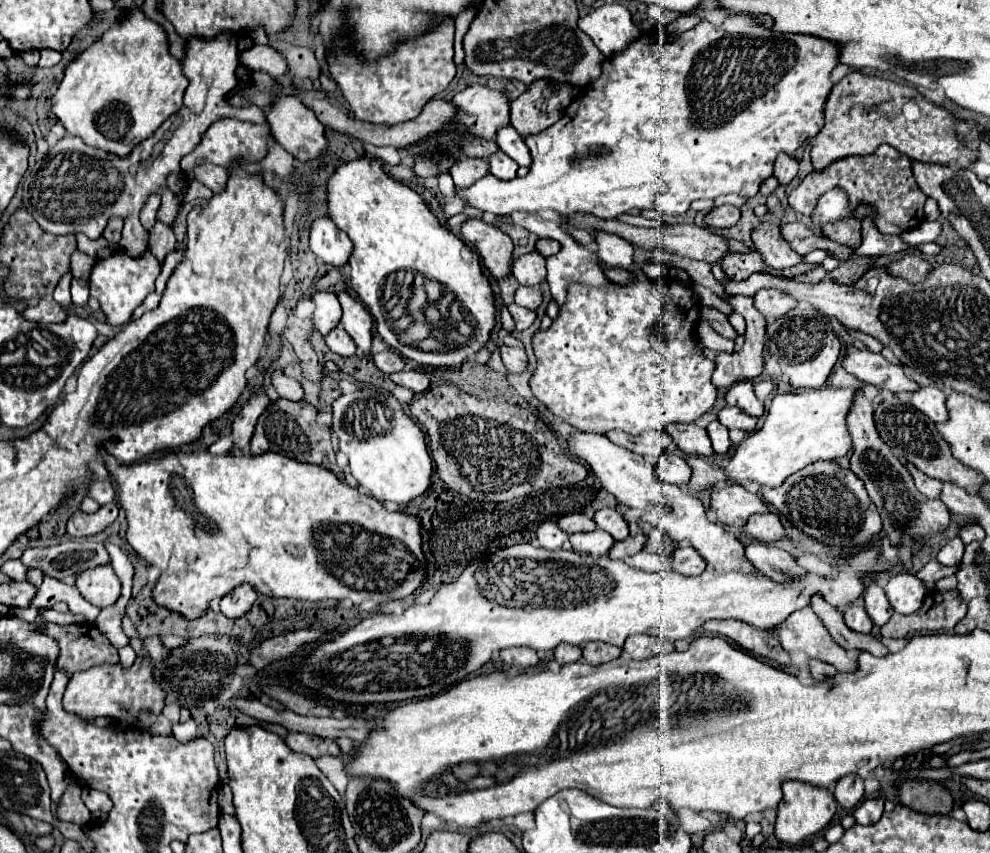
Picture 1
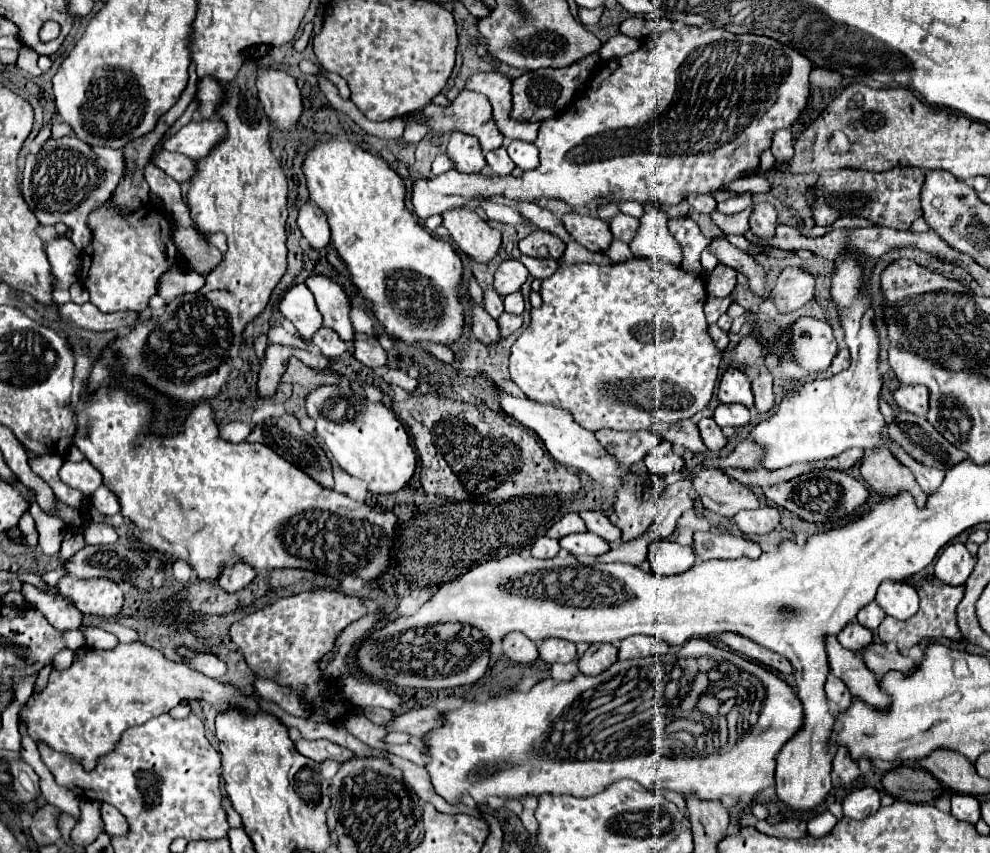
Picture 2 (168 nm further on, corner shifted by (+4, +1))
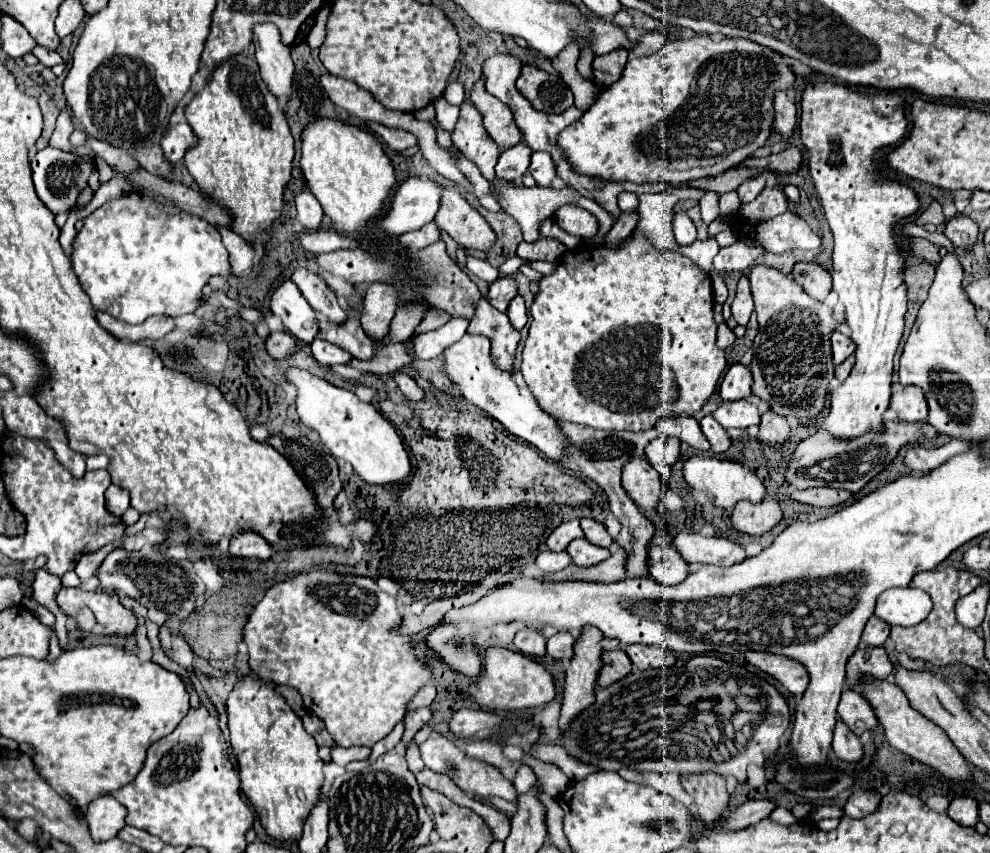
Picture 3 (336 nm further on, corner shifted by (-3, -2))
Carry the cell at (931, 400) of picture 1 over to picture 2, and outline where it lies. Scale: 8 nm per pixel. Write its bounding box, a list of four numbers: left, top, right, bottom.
[894,385,930,415]

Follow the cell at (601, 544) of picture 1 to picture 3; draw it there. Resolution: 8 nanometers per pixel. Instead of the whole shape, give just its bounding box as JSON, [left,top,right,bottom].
[567,538,611,568]

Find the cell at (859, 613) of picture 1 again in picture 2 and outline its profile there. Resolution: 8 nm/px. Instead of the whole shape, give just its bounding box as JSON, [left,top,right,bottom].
[838,621,872,653]

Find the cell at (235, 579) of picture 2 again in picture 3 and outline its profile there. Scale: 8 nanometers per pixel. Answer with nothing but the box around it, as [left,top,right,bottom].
[229,532,273,562]

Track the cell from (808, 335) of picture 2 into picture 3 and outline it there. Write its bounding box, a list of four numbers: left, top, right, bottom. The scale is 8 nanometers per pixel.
[831,332,855,364]

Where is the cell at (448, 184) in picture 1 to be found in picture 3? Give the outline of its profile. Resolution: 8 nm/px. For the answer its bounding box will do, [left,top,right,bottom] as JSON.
[434,96,460,134]

